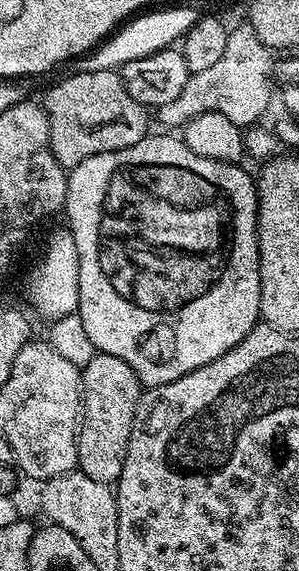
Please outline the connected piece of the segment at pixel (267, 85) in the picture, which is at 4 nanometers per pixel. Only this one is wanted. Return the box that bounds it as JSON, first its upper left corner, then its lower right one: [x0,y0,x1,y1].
[158,24,277,128]

